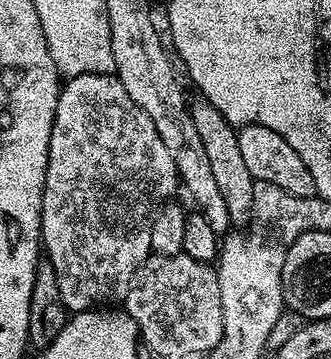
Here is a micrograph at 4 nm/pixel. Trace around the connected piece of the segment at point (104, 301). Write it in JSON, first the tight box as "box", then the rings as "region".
{"box":[41,73,179,314],"region":[[[88,73],[68,78],[61,85],[61,93],[57,96],[55,119],[51,127],[45,186],[41,196],[41,243],[44,256],[49,259],[51,266],[55,269],[59,293],[70,314],[88,313],[90,309],[98,307],[116,306],[116,301],[117,304],[124,302],[129,294],[129,288],[133,286],[133,281],[137,278],[138,269],[151,256],[153,219],[157,216],[159,207],[164,206],[170,199],[176,198],[173,197],[176,193],[179,193],[179,182],[175,159],[171,159],[171,151],[167,151],[163,139],[159,139],[159,131],[155,131],[155,123],[151,123],[151,119],[147,119],[147,114],[139,111],[139,107],[135,107],[135,99],[127,95],[121,80],[116,75],[107,73]]]}

